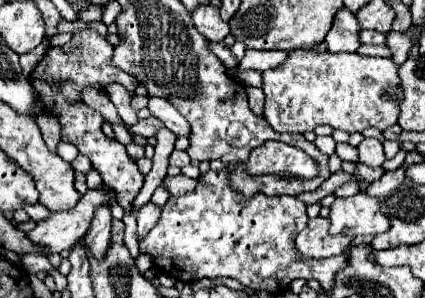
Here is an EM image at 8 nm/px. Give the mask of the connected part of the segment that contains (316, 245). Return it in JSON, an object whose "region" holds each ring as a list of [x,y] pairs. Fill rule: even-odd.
{"region":[[[315,217],[309,219],[309,225],[297,235],[297,249],[307,257],[333,257],[345,253],[353,237],[349,235],[331,235],[329,219]]]}

